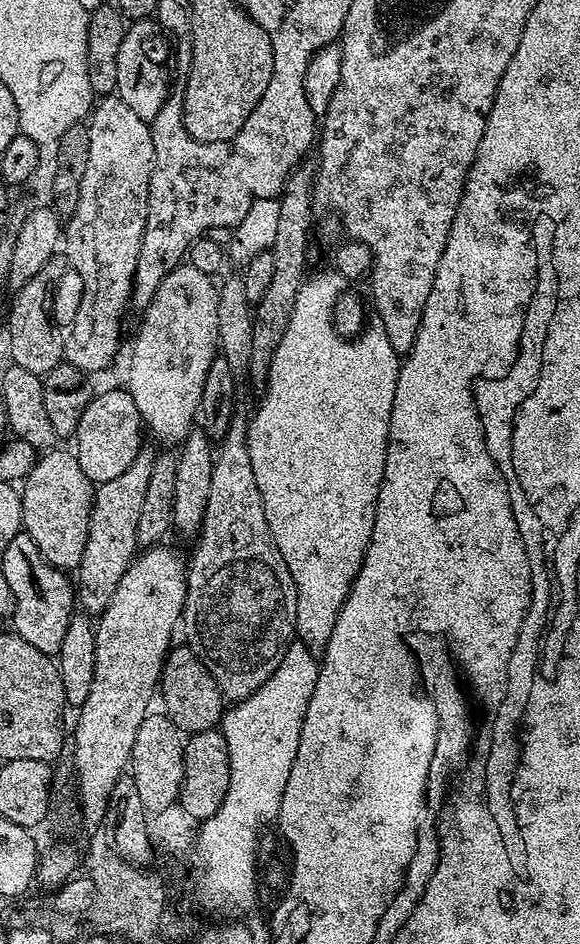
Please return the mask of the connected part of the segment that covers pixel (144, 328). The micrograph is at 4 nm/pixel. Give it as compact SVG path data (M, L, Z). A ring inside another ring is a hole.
M182 262L158 286L148 308L143 309L144 321L132 344L132 361L128 364L126 389L138 406L143 427L153 432L164 446L179 445L189 432L200 411L202 385L206 370L218 354L218 284L202 270Z

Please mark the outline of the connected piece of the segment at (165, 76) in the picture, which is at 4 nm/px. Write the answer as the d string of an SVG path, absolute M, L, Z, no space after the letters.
M152 18L147 20L133 20L125 27L124 37L122 38L122 46L118 49L118 82L116 83L115 95L122 98L122 102L126 102L126 106L130 106L130 110L134 110L134 114L138 114L138 118L146 121L152 121L158 114L158 110L162 110L162 102L166 102L168 90L170 87L170 44L166 39L164 28Z

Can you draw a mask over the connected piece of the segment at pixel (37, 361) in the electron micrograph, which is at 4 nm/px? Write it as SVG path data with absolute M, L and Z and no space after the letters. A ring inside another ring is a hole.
M57 254L49 258L46 266L26 282L15 293L12 309L8 312L8 352L11 363L22 366L22 370L30 370L30 374L43 378L47 372L54 370L64 360L65 337L60 336L56 324L52 321L52 299L56 296L56 287L69 271L67 255Z

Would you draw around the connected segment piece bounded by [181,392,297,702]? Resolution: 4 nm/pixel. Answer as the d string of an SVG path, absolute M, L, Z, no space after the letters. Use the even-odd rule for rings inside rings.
M237 393L232 400L227 432L213 459L210 497L204 511L203 526L198 533L199 542L186 570L187 594L181 616L187 647L198 655L217 682L220 692L230 702L246 699L273 676L295 637L297 622L297 587L270 534L261 491L250 461L248 430L254 402L246 394Z

